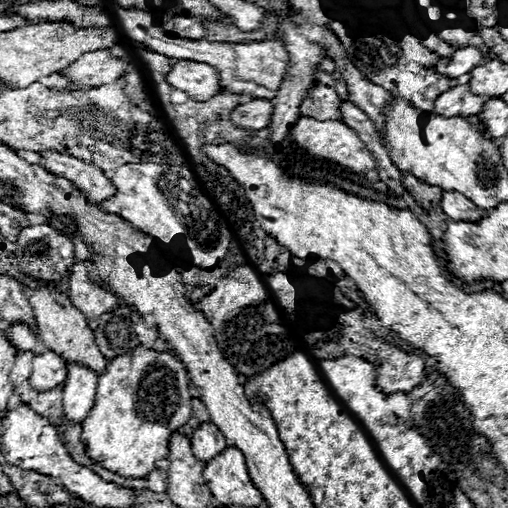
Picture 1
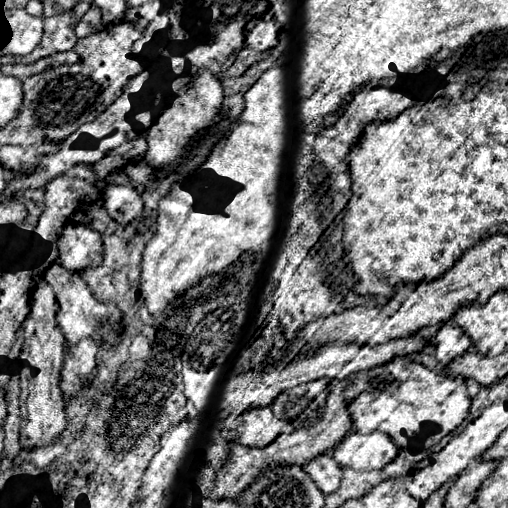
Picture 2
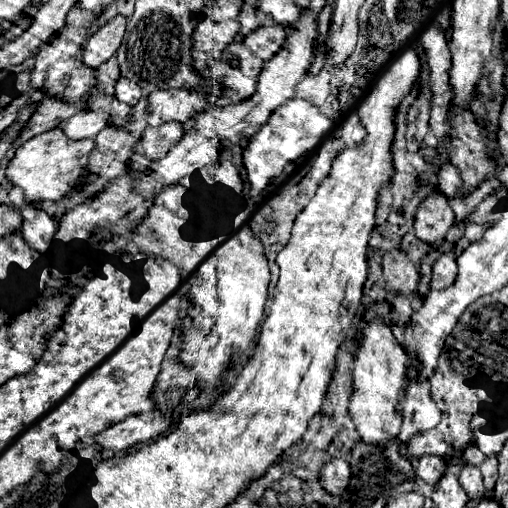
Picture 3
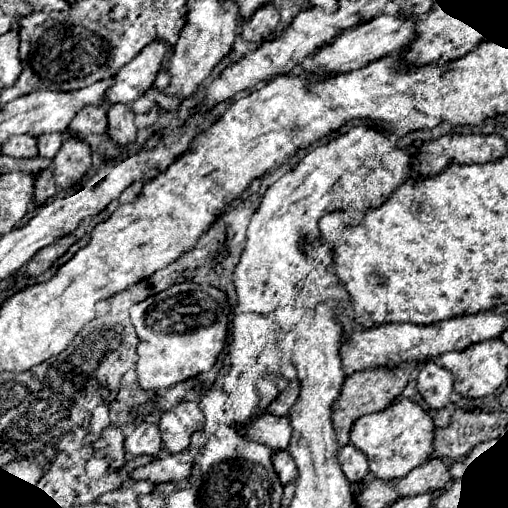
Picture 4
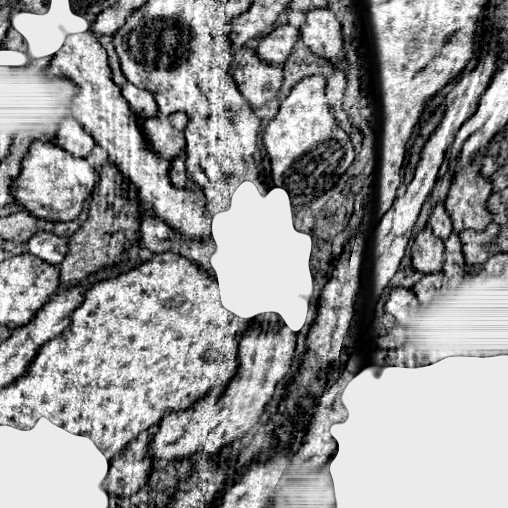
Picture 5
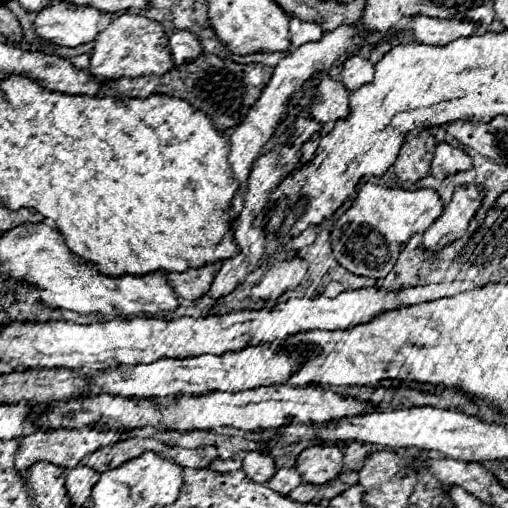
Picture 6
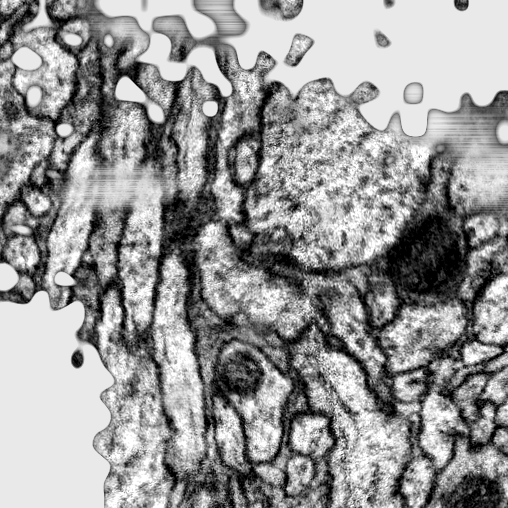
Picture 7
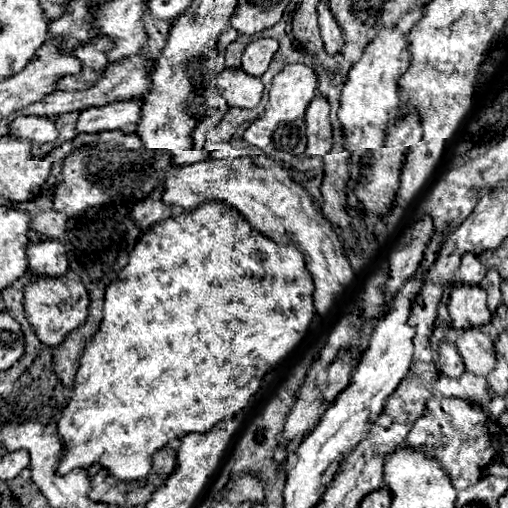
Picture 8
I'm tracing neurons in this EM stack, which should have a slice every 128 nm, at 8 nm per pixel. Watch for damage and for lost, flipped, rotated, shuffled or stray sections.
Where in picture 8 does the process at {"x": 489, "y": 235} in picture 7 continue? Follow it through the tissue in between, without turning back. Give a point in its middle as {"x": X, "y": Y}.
{"x": 48, "y": 259}

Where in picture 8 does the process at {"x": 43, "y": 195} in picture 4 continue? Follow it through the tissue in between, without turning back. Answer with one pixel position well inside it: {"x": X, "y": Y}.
{"x": 472, "y": 271}

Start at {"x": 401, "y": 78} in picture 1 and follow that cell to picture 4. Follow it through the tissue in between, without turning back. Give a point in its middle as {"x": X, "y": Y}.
{"x": 64, "y": 51}

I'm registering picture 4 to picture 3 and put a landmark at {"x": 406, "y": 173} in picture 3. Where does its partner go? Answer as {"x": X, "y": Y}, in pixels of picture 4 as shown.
{"x": 89, "y": 225}

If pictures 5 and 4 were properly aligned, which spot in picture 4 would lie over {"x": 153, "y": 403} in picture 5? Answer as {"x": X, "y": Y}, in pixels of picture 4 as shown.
{"x": 430, "y": 189}

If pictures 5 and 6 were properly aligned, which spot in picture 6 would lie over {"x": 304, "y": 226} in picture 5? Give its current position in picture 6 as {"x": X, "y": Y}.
{"x": 303, "y": 264}

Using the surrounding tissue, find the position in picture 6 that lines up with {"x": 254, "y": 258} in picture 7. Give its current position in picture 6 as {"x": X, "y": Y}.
{"x": 260, "y": 253}

